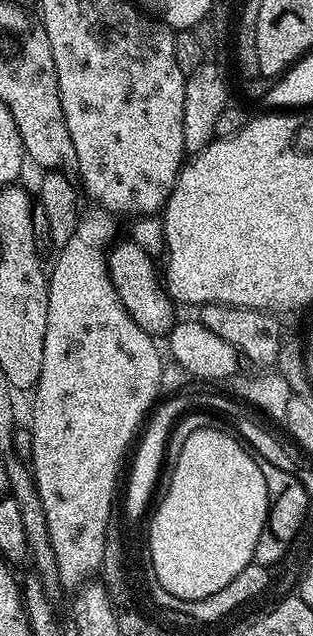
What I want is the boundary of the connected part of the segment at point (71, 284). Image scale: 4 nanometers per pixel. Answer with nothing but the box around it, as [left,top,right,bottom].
[29,213,164,591]

